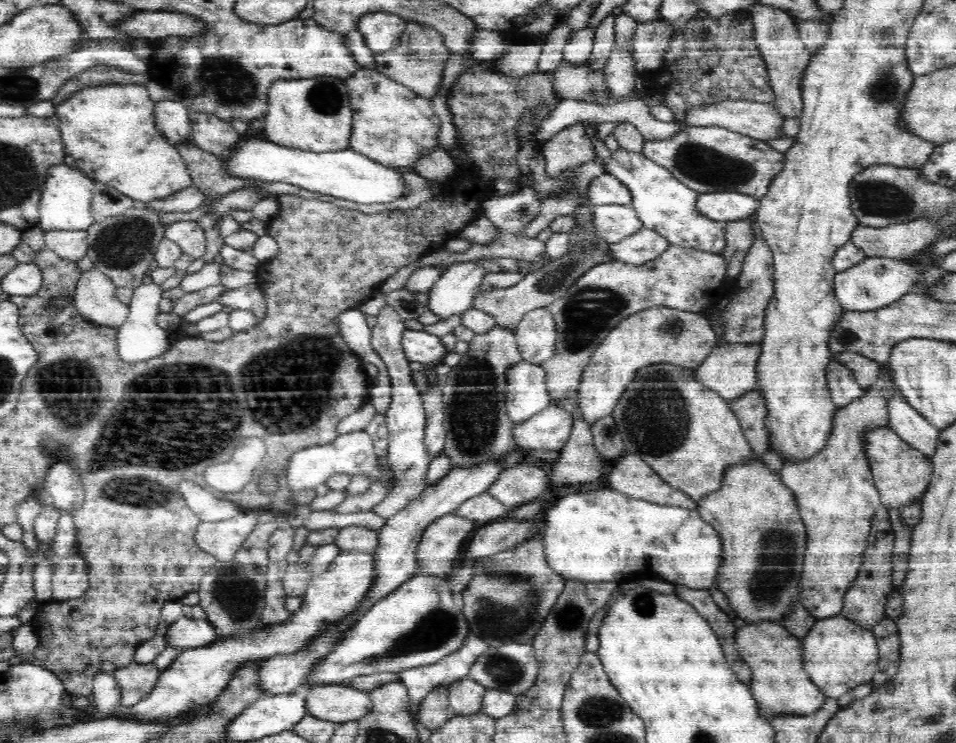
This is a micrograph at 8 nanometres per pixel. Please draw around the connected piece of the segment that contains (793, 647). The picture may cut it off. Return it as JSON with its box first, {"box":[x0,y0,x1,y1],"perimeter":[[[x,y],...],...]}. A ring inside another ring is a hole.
{"box":[736,619,825,721],"perimeter":[[[771,619],[748,623],[736,630],[736,648],[743,661],[751,668],[752,682],[749,689],[758,701],[757,711],[761,719],[774,721],[777,713],[812,713],[824,704],[825,696],[811,681],[803,665],[803,643],[792,635],[787,627]]]}

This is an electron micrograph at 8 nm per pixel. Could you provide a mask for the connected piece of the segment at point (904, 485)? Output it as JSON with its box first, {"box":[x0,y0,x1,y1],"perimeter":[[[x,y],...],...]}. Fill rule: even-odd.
{"box":[866,428,933,510],"perimeter":[[[882,428],[866,436],[866,454],[884,507],[902,510],[922,500],[933,475],[933,464],[924,453],[902,440],[891,428]]]}

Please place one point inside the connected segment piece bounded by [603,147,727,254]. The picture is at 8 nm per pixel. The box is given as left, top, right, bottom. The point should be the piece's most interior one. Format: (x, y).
(664, 204)

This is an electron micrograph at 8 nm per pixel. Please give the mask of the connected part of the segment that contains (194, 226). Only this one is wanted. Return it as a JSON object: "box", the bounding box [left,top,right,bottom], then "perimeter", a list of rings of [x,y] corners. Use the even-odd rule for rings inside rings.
{"box":[165,221,206,275],"perimeter":[[[174,221],[165,227],[165,237],[175,242],[182,254],[194,257],[194,262],[187,268],[185,275],[197,273],[205,265],[201,257],[206,250],[206,237],[196,221]]]}

